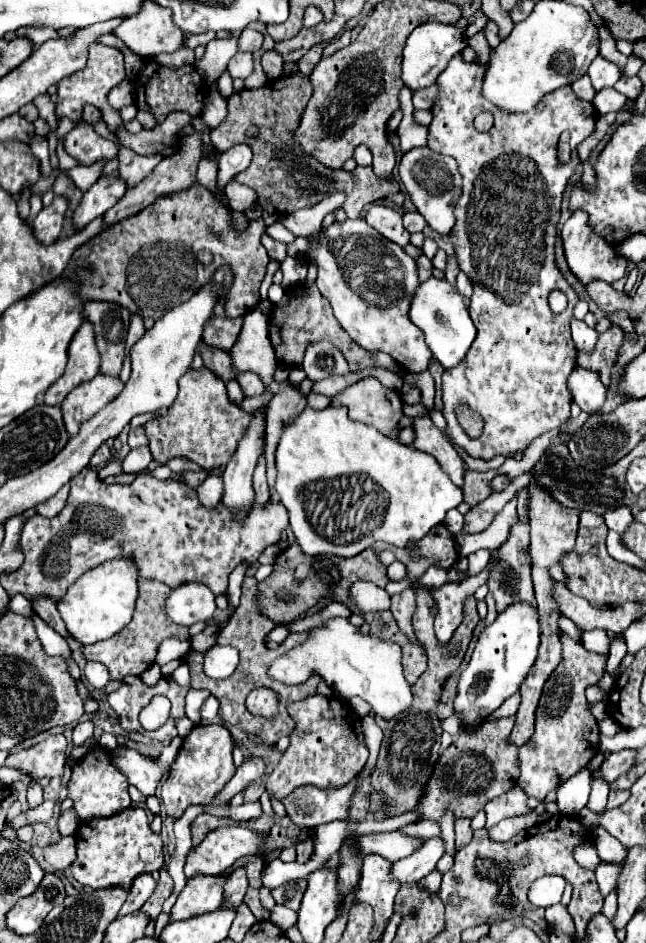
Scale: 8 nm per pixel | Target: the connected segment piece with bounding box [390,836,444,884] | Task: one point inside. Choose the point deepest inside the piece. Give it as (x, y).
(421, 863)

